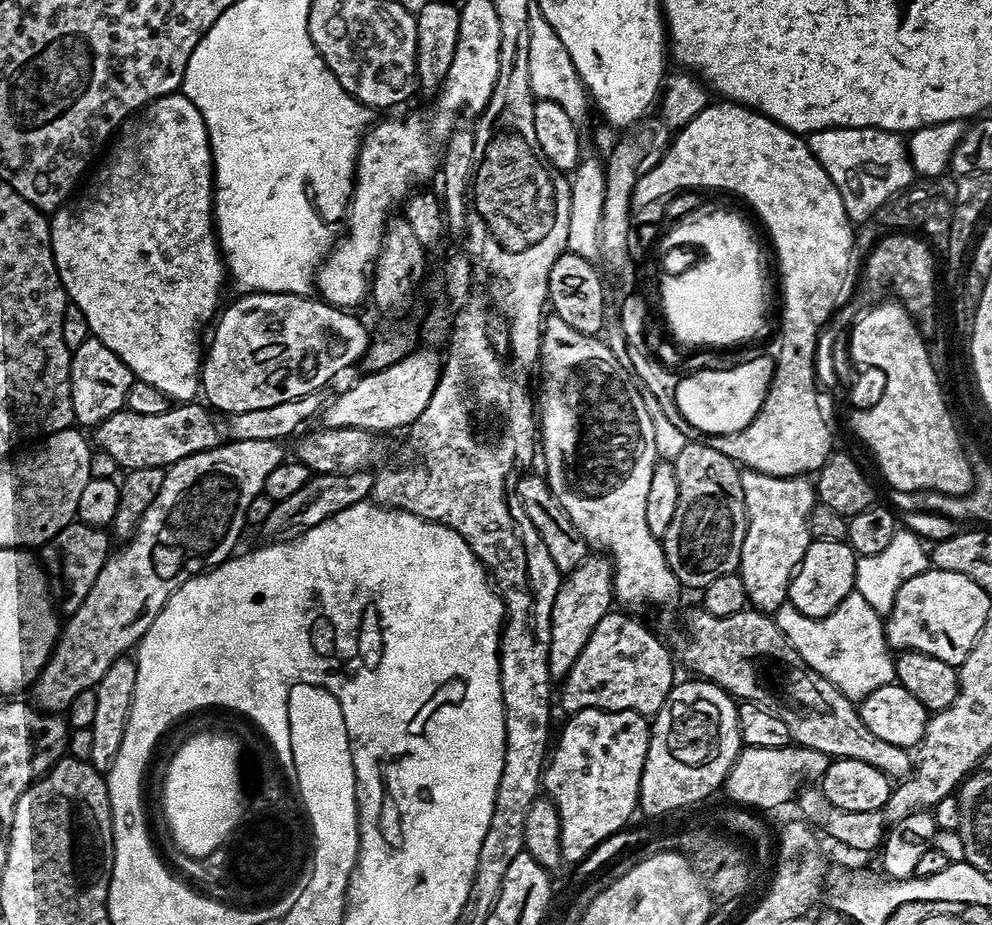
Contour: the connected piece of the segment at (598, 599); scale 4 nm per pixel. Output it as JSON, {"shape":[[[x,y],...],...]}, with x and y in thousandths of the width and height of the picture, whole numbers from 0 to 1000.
{"shape":[[[594,599],[579,617],[566,626],[565,637],[558,646],[558,659],[554,659],[554,729],[557,736],[568,736],[573,725],[583,716],[583,709],[595,694],[599,677],[607,672],[609,665],[619,657],[617,638],[617,606],[609,599]]]}

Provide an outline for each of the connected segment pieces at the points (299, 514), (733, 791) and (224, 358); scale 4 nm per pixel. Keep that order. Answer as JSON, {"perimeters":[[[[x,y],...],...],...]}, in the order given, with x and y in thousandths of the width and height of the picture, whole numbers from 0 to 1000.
{"perimeters":[[[[354,510],[353,512],[315,512],[304,530],[292,534],[292,538],[278,542],[276,551],[272,551],[272,560],[264,568],[264,575],[270,582],[286,582],[291,577],[301,577],[310,571],[321,569],[321,564],[329,564],[337,556],[349,551],[349,547],[357,547],[361,543],[372,539],[375,535],[376,511]]],[[[750,806],[742,816],[742,823],[735,832],[734,840],[730,842],[728,856],[739,865],[739,870],[751,876],[786,874],[794,864],[795,868],[805,857],[811,845],[826,844],[836,825],[837,819],[833,815],[816,809],[795,806],[784,811],[772,811]]],[[[251,316],[239,321],[230,334],[227,332],[221,338],[217,347],[218,356],[217,350],[213,356],[214,373],[211,376],[209,373],[204,385],[204,428],[219,446],[264,443],[268,439],[280,439],[280,435],[292,435],[292,430],[304,430],[314,424],[322,424],[328,418],[326,415],[333,414],[346,398],[353,397],[358,389],[360,392],[372,374],[373,362],[367,356],[366,348],[355,342],[359,339],[339,333],[326,322],[315,324],[314,319],[283,316]]]]}

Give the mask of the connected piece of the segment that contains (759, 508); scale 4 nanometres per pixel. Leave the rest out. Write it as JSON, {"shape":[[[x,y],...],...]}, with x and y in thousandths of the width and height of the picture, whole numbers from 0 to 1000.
{"shape":[[[757,508],[746,511],[750,546],[754,552],[754,572],[748,586],[748,599],[744,621],[748,625],[748,634],[752,634],[754,652],[761,661],[781,664],[792,652],[794,635],[802,613],[808,608],[817,587],[815,561],[819,548],[825,543],[820,520],[814,514],[809,515],[777,515]]]}

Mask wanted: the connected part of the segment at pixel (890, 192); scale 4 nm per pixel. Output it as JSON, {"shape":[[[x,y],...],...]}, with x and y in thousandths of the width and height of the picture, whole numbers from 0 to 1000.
{"shape":[[[834,138],[814,144],[815,161],[825,171],[829,184],[837,188],[837,197],[849,210],[855,237],[878,239],[883,229],[897,215],[911,206],[921,195],[915,157],[902,143],[884,138]]]}

